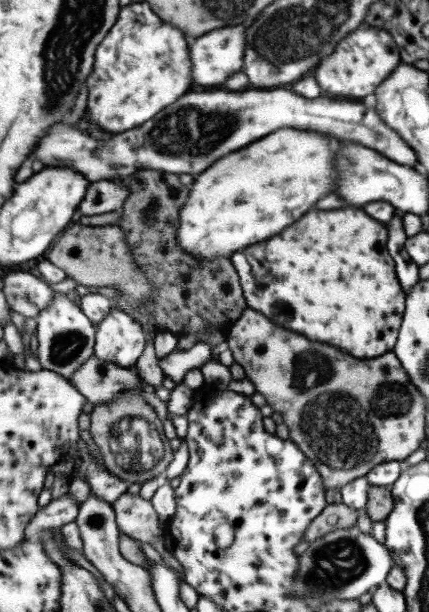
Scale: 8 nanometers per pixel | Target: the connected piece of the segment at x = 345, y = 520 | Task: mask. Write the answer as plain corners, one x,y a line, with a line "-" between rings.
330,504
318,519
310,524
306,531
305,540
312,543
315,540
322,539
328,533
335,532
339,529
352,529
358,523
360,517
359,511
347,506
346,504

